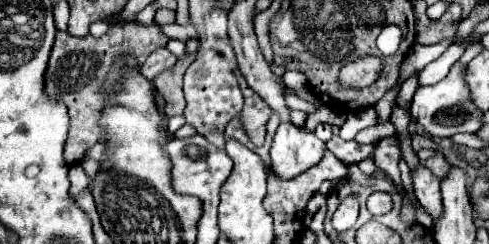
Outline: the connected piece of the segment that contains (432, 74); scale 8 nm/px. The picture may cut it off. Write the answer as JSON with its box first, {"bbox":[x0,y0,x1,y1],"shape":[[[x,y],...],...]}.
{"bbox":[417,43,465,87],"shape":[[[455,43],[449,45],[447,51],[445,51],[439,59],[431,61],[429,65],[425,65],[425,67],[417,73],[417,83],[419,83],[419,87],[439,83],[439,81],[449,73],[449,69],[451,69],[453,63],[461,57],[463,51],[465,51],[465,45],[455,45]]]}

